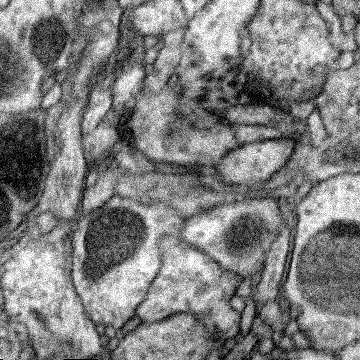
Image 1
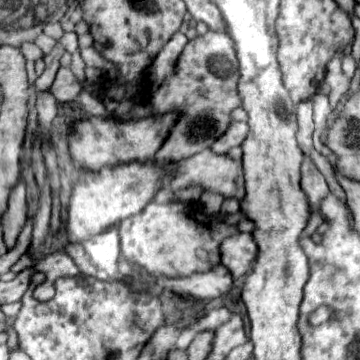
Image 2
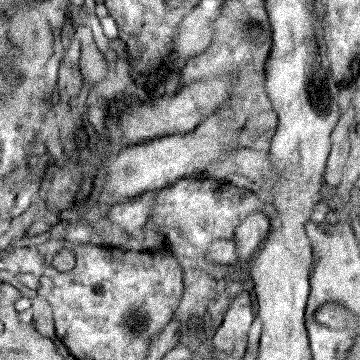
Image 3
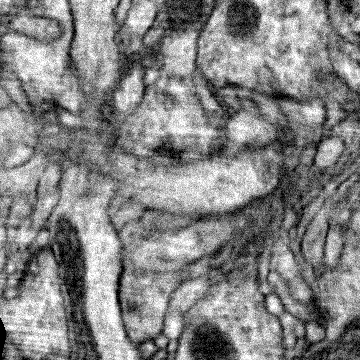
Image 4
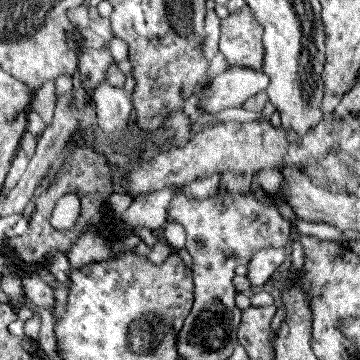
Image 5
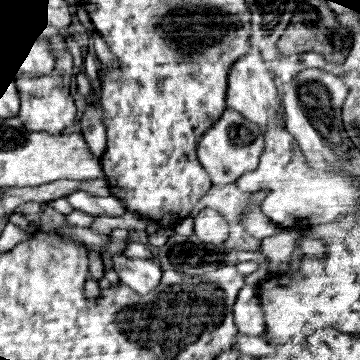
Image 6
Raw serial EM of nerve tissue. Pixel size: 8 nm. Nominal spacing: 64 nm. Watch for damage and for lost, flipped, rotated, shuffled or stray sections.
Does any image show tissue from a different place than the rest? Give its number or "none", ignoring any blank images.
6

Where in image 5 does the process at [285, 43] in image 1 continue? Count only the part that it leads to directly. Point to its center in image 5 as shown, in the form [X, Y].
[125, 318]

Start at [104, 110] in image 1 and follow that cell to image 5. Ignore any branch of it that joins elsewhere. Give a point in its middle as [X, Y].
[266, 262]

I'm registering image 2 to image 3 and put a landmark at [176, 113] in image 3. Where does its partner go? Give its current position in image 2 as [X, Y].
[141, 136]

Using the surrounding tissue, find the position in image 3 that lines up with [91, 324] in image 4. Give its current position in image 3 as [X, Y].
[301, 11]

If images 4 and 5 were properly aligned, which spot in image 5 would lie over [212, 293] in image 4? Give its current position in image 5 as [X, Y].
[180, 60]

